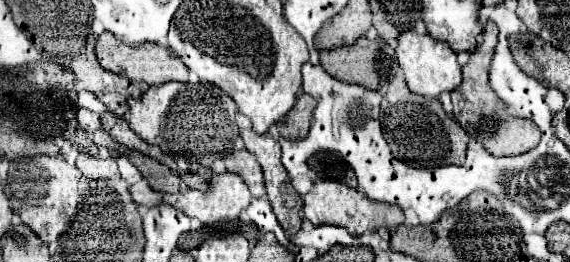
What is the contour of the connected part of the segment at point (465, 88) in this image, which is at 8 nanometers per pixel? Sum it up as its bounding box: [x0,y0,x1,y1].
[451,22,541,156]

